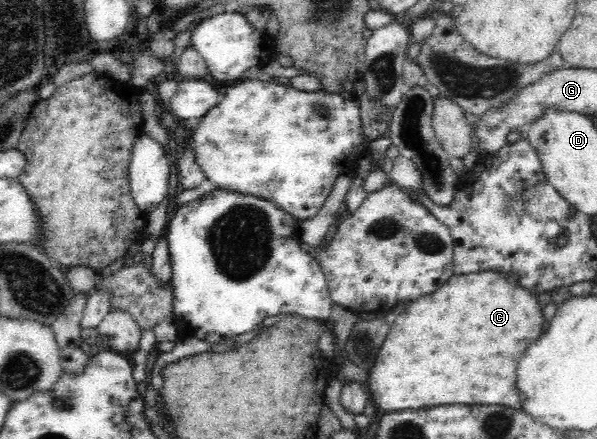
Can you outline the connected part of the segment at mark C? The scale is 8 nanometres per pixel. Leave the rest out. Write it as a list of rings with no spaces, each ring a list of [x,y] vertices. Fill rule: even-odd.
[[[475,272],[475,274],[462,274],[450,276],[451,280],[447,280],[437,290],[431,292],[429,296],[411,301],[409,312],[399,316],[393,324],[391,330],[387,334],[387,340],[381,348],[381,354],[377,356],[377,366],[371,370],[371,398],[377,402],[379,408],[383,408],[385,412],[401,411],[401,408],[421,408],[421,406],[433,406],[433,404],[505,404],[511,408],[519,408],[519,404],[523,404],[523,396],[519,396],[519,388],[515,388],[515,368],[519,364],[519,360],[523,358],[523,352],[535,342],[539,340],[539,336],[543,334],[543,310],[537,302],[537,296],[533,292],[525,288],[519,288],[519,283],[515,284],[511,280],[511,275],[503,272]]]

